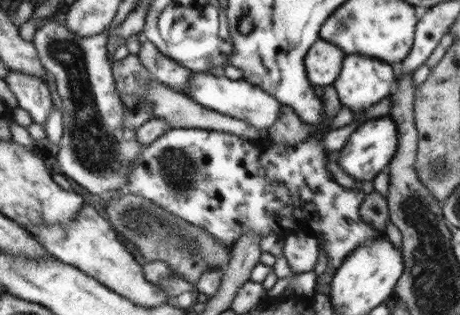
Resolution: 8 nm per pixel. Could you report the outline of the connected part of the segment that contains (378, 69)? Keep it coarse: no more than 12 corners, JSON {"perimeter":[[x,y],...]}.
{"perimeter":[[347,54],[334,88],[342,106],[364,112],[390,95],[395,66]]}

